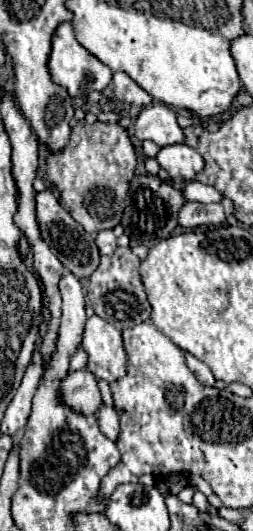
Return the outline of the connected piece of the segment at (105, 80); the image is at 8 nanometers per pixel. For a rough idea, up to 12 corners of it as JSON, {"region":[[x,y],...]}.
{"region":[[72,23],[52,39],[52,79],[72,97],[102,91],[112,71],[78,43]]}

